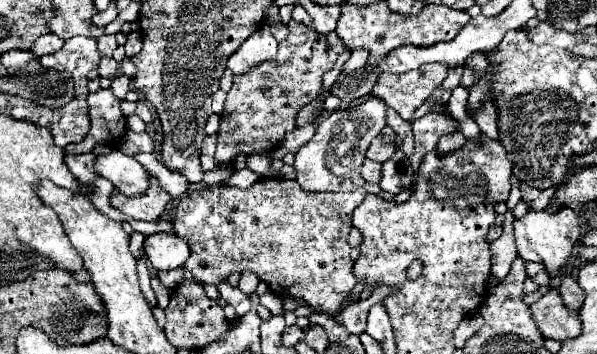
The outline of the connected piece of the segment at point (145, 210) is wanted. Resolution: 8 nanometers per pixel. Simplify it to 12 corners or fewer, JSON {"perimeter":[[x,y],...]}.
{"perimeter":[[149,178],[137,196],[115,194],[113,208],[155,222],[165,214],[171,196]]}

